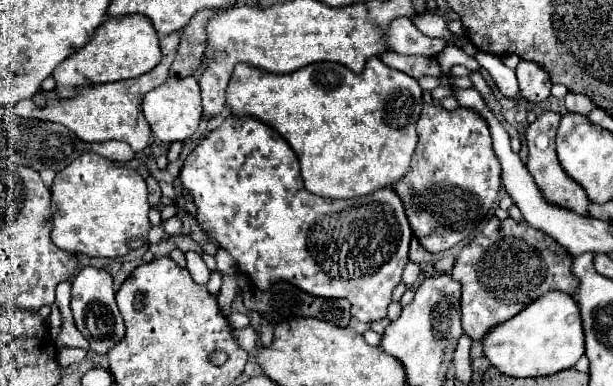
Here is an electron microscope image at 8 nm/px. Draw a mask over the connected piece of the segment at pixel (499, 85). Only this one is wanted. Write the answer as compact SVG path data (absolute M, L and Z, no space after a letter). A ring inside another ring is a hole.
M478 51L474 57L476 57L476 61L480 63L480 67L484 67L484 69L490 73L490 77L494 79L496 89L498 89L504 97L508 97L508 99L512 99L512 101L520 99L520 89L518 89L518 79L516 79L514 69L506 67L506 65L502 63L502 59L498 59L496 55L490 55L490 53Z

